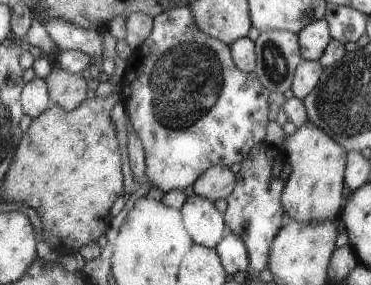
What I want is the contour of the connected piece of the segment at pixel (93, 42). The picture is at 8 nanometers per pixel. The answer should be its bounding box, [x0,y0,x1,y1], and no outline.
[41,16,102,62]

